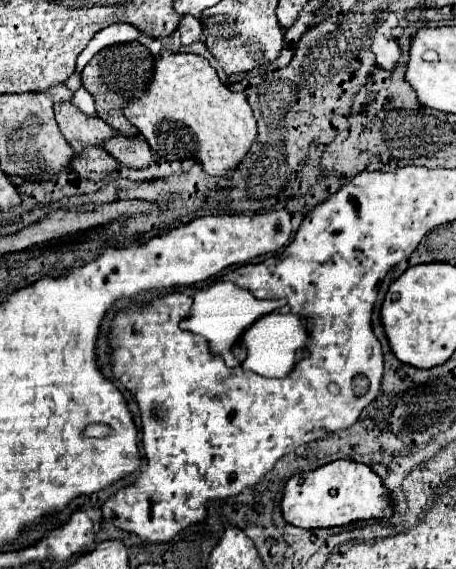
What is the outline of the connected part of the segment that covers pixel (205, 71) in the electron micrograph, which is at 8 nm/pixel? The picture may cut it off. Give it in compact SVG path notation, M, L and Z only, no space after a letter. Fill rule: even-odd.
M163 49L161 55L155 57L153 79L149 87L123 105L123 115L139 129L155 155L165 161L189 159L193 155L197 161L203 163L203 169L209 175L225 175L227 171L233 171L235 165L239 165L239 161L245 157L245 153L253 145L251 141L255 141L257 135L257 123L253 111L249 109L245 93L229 91L219 81L215 69L205 57L193 53L173 53L169 49Z

